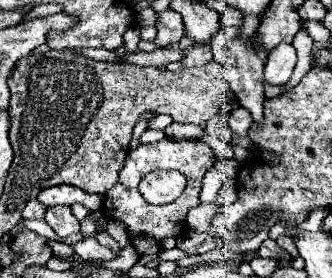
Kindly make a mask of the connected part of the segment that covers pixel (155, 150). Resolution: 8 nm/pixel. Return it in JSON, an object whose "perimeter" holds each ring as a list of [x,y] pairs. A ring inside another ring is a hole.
{"perimeter":[[[163,138],[155,144],[139,144],[137,148],[129,150],[125,168],[119,172],[119,180],[115,182],[115,186],[105,194],[105,202],[103,202],[103,214],[107,218],[119,220],[127,226],[131,240],[137,236],[149,236],[157,242],[163,242],[165,238],[179,238],[185,234],[187,224],[185,224],[185,216],[191,208],[199,206],[199,192],[201,192],[201,182],[205,172],[213,166],[215,156],[213,150],[201,142],[201,140],[173,140],[173,138]],[[157,168],[173,168],[179,170],[181,174],[185,174],[187,178],[187,186],[183,190],[183,194],[171,202],[171,204],[163,204],[163,206],[153,206],[147,204],[147,200],[141,196],[139,192],[139,182],[141,178]]]}

